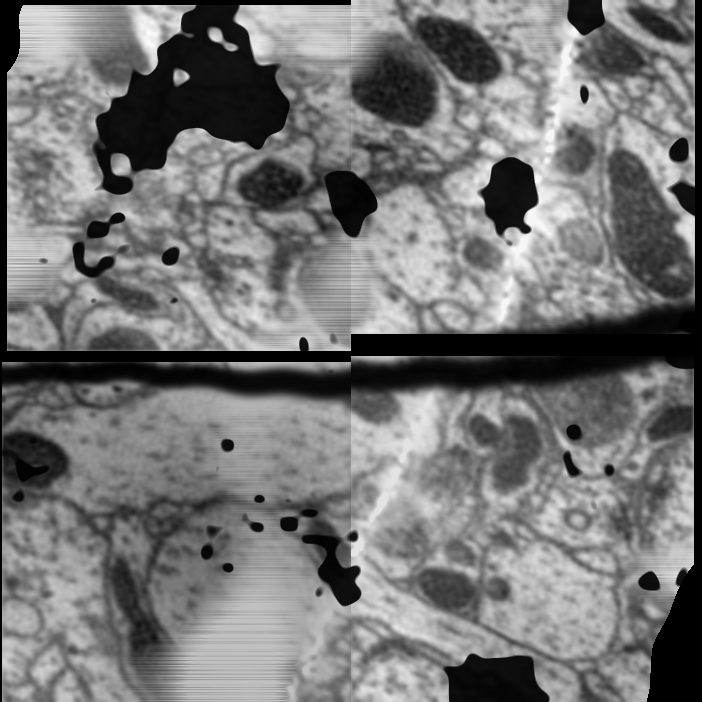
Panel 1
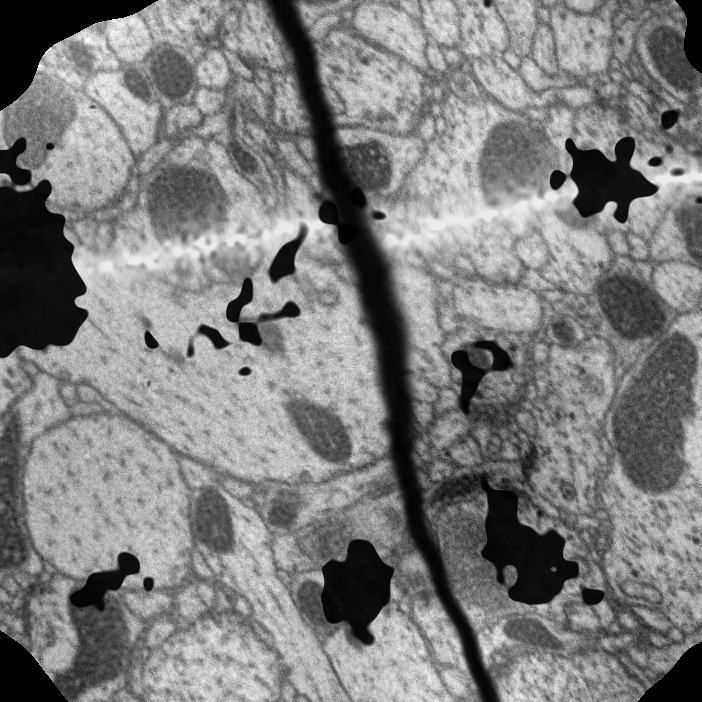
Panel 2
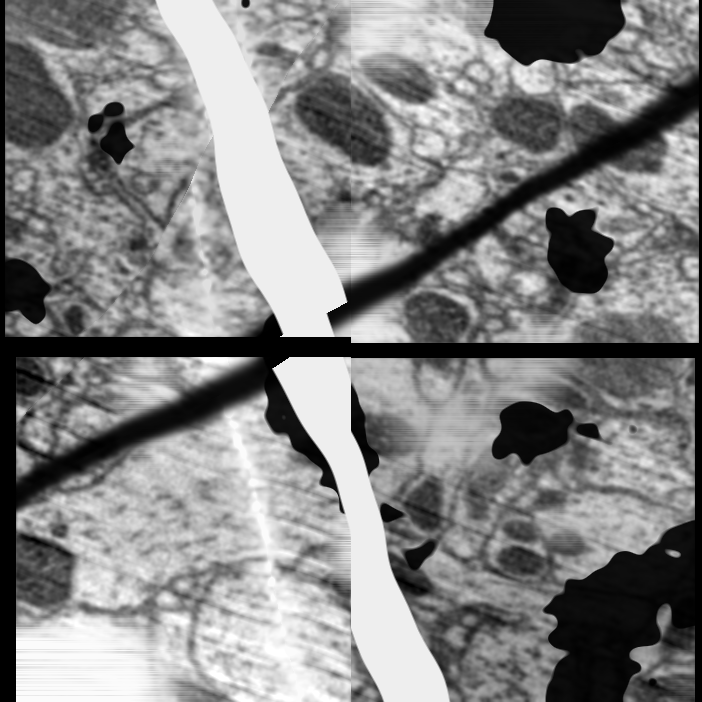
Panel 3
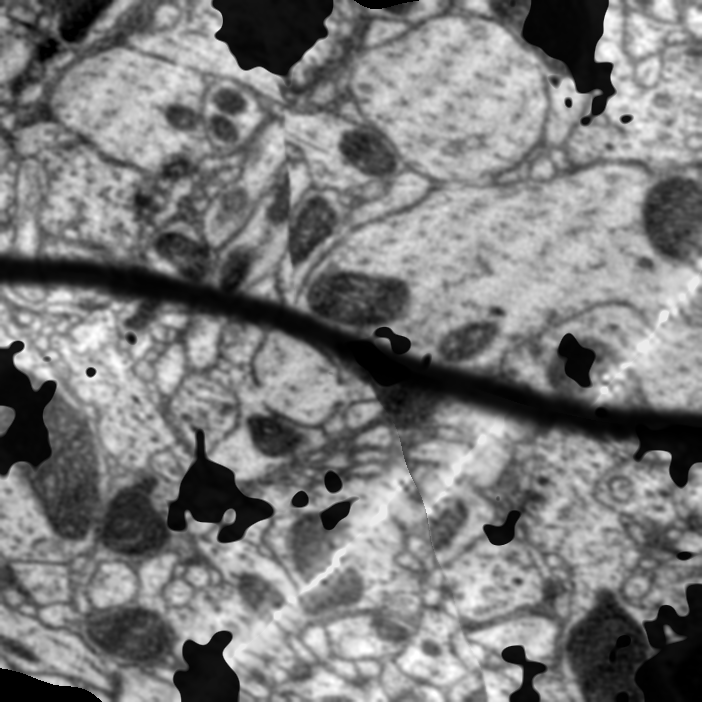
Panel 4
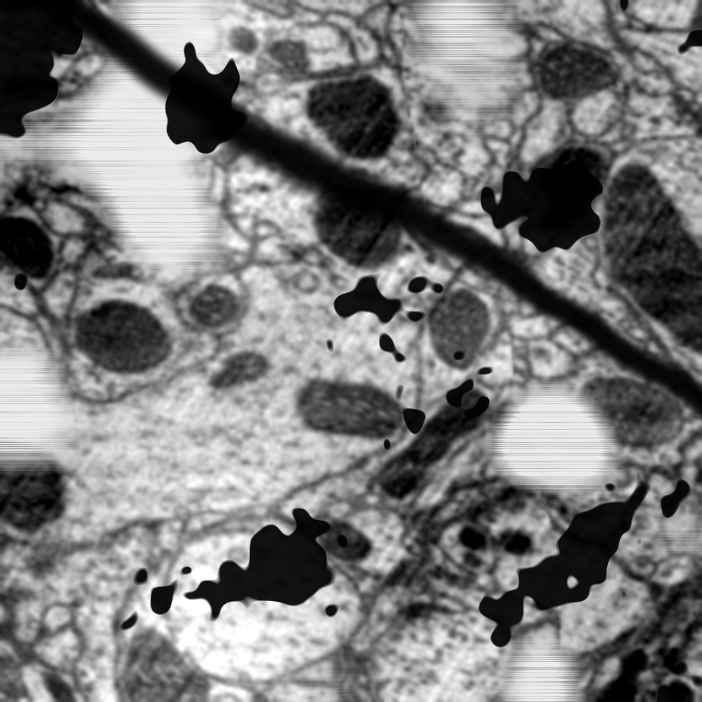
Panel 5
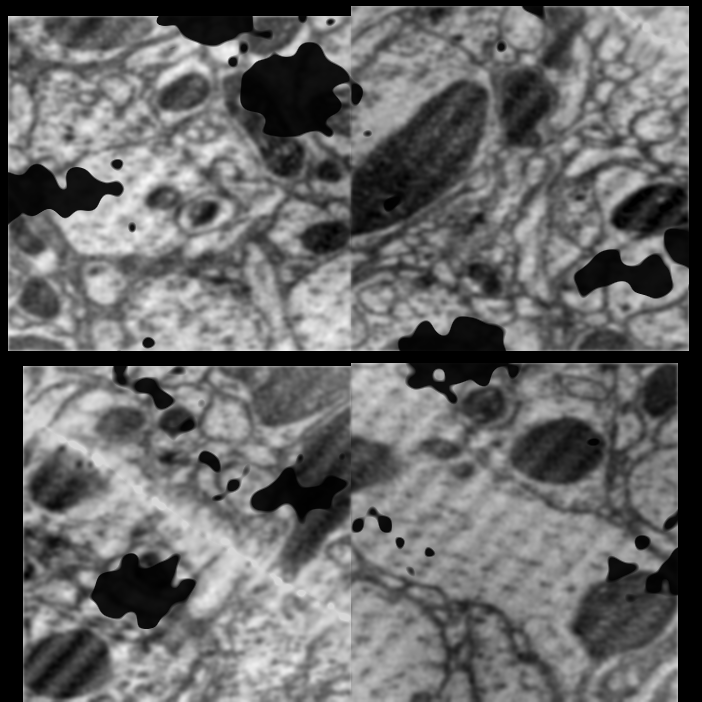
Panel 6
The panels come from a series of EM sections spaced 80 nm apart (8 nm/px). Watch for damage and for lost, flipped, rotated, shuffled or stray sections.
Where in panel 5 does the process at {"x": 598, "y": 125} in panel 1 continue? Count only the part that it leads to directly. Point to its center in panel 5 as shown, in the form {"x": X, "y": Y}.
{"x": 591, "y": 115}

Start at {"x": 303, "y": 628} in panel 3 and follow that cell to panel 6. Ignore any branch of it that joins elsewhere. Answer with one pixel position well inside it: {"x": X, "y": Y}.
{"x": 353, "y": 663}

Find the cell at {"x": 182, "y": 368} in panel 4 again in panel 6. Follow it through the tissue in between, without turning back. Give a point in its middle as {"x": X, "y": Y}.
{"x": 532, "y": 232}

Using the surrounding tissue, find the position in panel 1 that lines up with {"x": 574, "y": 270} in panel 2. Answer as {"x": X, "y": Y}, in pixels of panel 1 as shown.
{"x": 509, "y": 118}

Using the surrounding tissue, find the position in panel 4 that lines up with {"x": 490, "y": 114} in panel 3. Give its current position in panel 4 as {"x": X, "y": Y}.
{"x": 174, "y": 545}

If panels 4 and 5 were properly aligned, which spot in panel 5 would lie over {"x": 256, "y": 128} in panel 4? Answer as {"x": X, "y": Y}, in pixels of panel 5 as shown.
{"x": 443, "y": 533}

